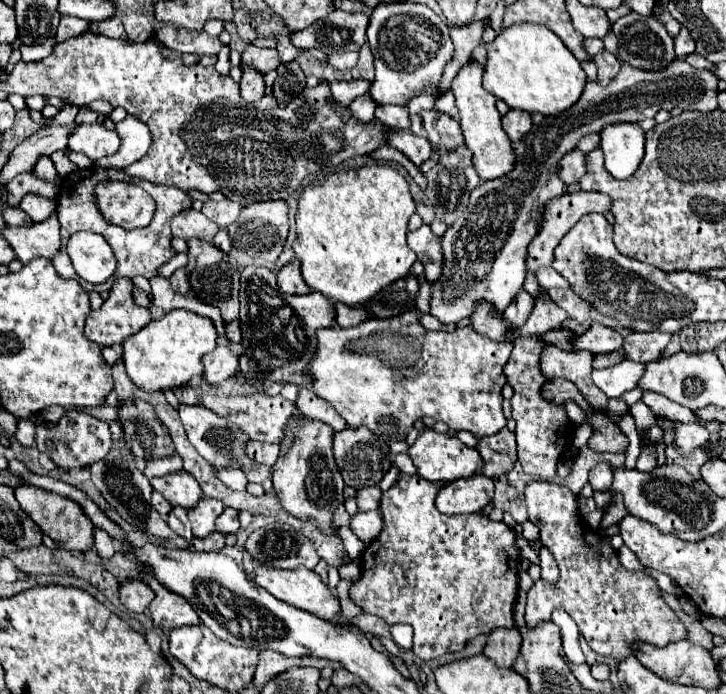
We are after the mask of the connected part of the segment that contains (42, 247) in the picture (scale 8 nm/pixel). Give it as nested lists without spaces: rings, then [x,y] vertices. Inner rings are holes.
[[[56,213],[42,223],[32,223],[30,227],[6,227],[2,229],[2,235],[22,263],[36,257],[52,259],[60,249],[60,223]]]

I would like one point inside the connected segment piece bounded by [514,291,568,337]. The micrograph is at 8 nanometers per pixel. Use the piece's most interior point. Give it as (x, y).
(546, 316)

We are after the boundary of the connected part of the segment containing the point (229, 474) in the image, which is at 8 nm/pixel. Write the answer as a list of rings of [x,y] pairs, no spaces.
[[[222,469],[222,471],[218,471],[218,477],[236,491],[246,491],[246,487],[248,487],[248,479],[246,479],[244,471],[240,471],[240,469],[228,469],[228,471]]]

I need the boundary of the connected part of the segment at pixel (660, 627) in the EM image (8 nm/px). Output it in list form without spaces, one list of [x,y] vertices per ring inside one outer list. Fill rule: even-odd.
[[[532,481],[524,495],[528,503],[528,519],[538,525],[540,541],[552,551],[560,569],[560,579],[554,587],[542,579],[530,587],[526,627],[536,627],[536,623],[550,619],[552,609],[563,609],[576,621],[580,633],[596,653],[612,655],[618,661],[632,655],[630,647],[636,641],[666,647],[668,643],[686,637],[684,625],[658,595],[656,581],[646,573],[624,569],[618,561],[618,553],[576,517],[576,495],[572,495],[570,489],[558,483]]]

